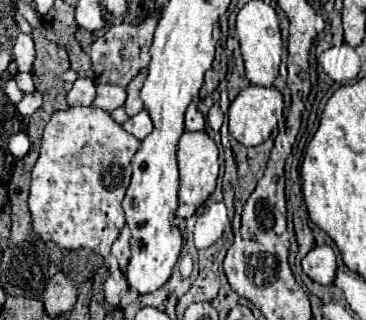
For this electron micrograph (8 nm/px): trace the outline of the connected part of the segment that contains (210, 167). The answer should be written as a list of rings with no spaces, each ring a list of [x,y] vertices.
[[[185,132],[179,140],[177,162],[179,162],[181,184],[179,184],[179,208],[175,214],[177,214],[177,218],[191,218],[195,214],[195,210],[215,190],[217,172],[219,172],[219,150],[217,150],[215,142],[207,136],[207,132]]]

